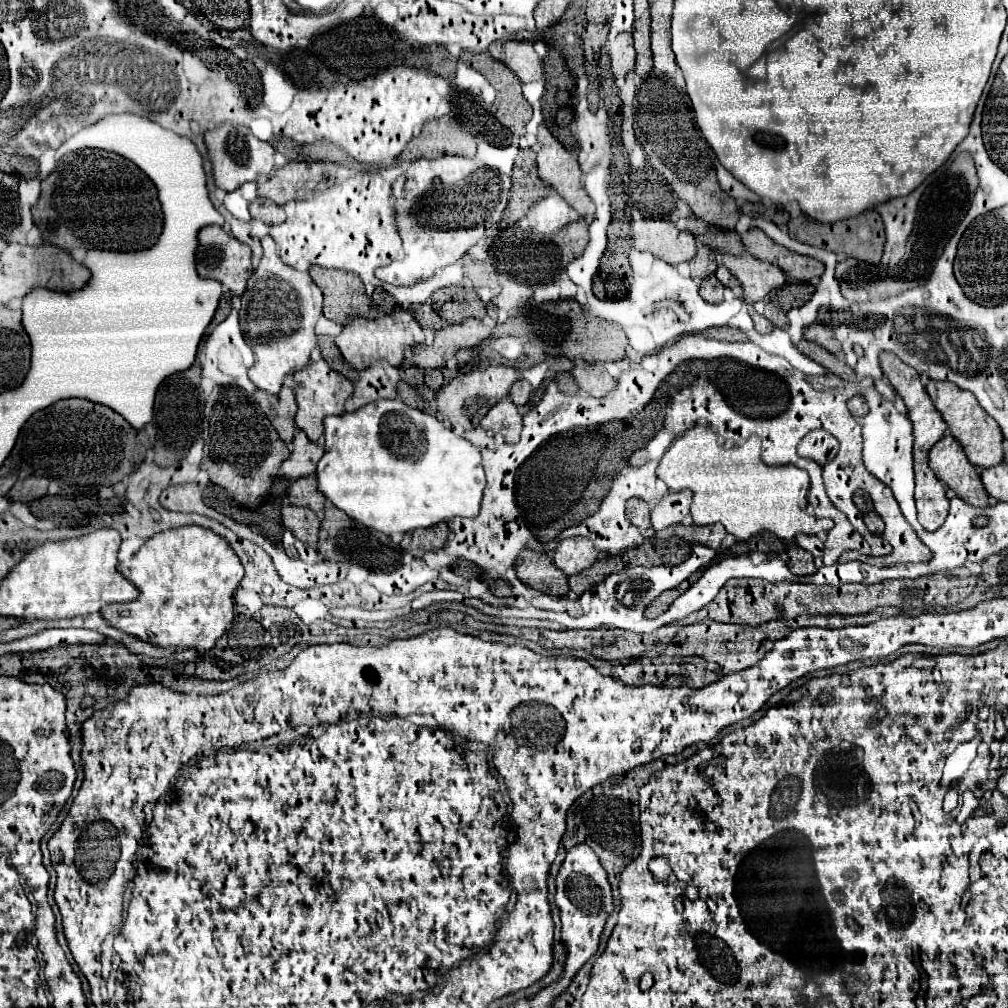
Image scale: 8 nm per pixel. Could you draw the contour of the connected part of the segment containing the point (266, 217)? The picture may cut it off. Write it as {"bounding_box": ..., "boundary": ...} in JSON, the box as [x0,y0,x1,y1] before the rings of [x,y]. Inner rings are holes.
{"bounding_box":[249,199,285,225],"boundary":[[[269,199],[253,201],[249,205],[249,211],[251,211],[253,219],[259,219],[259,221],[263,221],[267,225],[279,225],[279,223],[285,221],[285,211],[279,205],[275,205],[273,201],[269,201]]]}

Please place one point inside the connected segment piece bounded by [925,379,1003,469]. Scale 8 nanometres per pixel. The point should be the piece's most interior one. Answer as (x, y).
(981, 437)

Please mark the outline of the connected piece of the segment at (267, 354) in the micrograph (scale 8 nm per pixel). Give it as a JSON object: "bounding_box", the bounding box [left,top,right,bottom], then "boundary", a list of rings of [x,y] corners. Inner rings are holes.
{"bounding_box":[241,237,323,395],"boundary":[[[271,237],[261,239],[263,259],[247,283],[241,301],[241,329],[255,353],[255,365],[249,369],[249,379],[257,389],[271,395],[281,391],[283,379],[309,363],[309,355],[317,345],[315,323],[323,315],[321,289],[311,281],[309,273],[299,271],[299,285],[295,283],[293,267],[285,265],[275,249]]]}

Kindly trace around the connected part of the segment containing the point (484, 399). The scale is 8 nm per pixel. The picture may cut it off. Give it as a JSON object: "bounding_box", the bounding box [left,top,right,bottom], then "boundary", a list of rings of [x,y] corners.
{"bounding_box":[437,365,523,431],"boundary":[[[497,365],[497,367],[487,367],[487,369],[477,369],[471,371],[467,375],[459,375],[453,381],[449,381],[447,385],[441,387],[441,391],[437,393],[437,409],[441,415],[449,417],[451,425],[461,429],[461,431],[471,431],[479,425],[479,421],[485,417],[485,413],[499,403],[501,399],[505,399],[509,395],[509,389],[515,381],[519,381],[523,375],[513,369],[513,367],[505,367],[505,365]]]}

